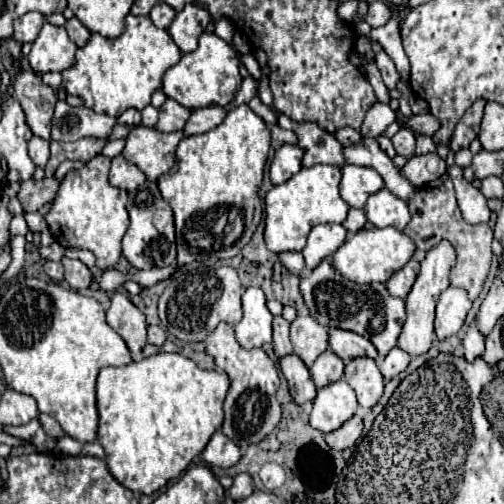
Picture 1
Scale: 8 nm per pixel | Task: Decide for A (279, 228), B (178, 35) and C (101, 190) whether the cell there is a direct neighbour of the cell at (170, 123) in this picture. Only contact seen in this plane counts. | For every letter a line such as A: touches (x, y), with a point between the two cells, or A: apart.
A: apart
B: apart
C: apart

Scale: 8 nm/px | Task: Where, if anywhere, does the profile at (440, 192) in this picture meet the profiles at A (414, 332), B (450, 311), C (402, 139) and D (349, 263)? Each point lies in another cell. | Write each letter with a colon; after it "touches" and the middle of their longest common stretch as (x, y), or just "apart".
A: touches (454, 252)
B: touches (465, 289)
C: apart
D: touches (411, 237)

